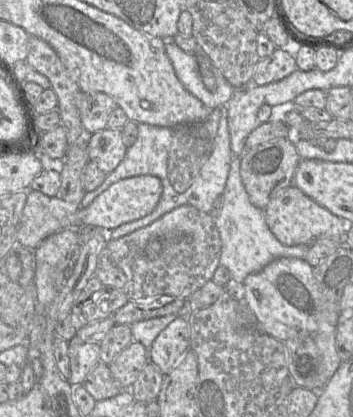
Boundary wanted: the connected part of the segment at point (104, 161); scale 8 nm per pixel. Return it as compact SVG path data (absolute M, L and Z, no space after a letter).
M105 128L87 135L89 161L106 173L112 172L124 159L127 151L122 129Z

